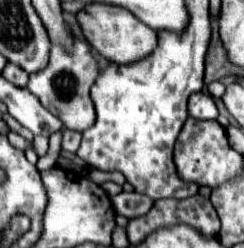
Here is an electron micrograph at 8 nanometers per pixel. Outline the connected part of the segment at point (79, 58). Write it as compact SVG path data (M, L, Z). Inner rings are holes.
M65 23L65 27L67 27L67 33L73 37L73 43L69 47L51 43L47 67L29 75L27 89L41 101L41 105L45 109L49 109L53 115L57 115L67 129L85 131L85 129L89 129L89 125L95 123L95 107L93 107L89 89L99 75L99 65L97 65L95 57L91 55L91 45L83 37L75 37L67 23Z

